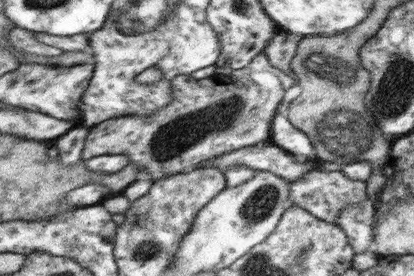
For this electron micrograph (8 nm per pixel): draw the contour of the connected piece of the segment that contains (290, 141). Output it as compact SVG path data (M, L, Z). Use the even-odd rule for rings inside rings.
M276 115L272 144L301 159L307 159L308 154L315 151L309 137L295 128L284 115Z

